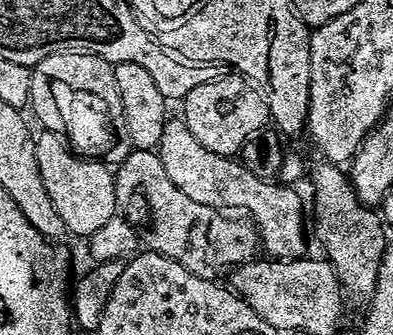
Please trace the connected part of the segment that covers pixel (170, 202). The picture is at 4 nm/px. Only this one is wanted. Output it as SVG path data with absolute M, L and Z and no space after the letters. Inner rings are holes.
M153 150L130 151L124 161L119 165L114 175L116 180L115 199L119 212L135 227L147 225L146 233L142 239L146 241L145 246L160 255L168 256L177 260L183 267L190 269L196 276L203 279L215 280L220 273L224 274L240 263L248 262L253 258L259 248L259 232L255 226L241 216L230 219L223 210L208 205L200 205L193 201L182 189L178 189L163 168L161 159Z

